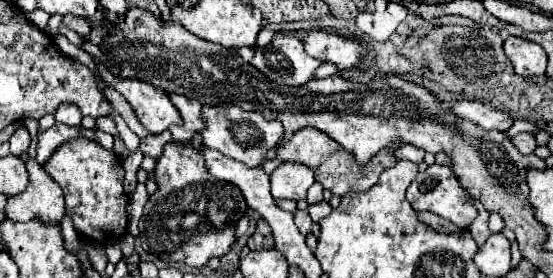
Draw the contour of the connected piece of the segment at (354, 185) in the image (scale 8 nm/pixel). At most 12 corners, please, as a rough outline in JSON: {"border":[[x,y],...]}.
{"border":[[304,127],[276,149],[314,171],[334,195],[368,191],[396,157],[394,143],[366,167],[326,133]]}

